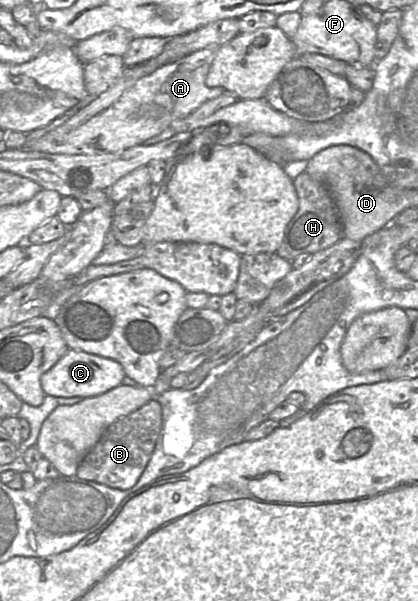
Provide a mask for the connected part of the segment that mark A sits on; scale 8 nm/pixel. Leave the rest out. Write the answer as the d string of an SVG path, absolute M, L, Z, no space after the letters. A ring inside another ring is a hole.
M216 48L200 49L159 67L153 73L140 78L102 113L66 134L52 130L39 139L31 140L28 143L29 149L51 154L78 155L114 153L143 144L170 127L173 122L189 116L207 100L217 98L226 92L222 87L208 87L205 83ZM150 105L161 106L167 112L160 117L144 117L143 110Z

